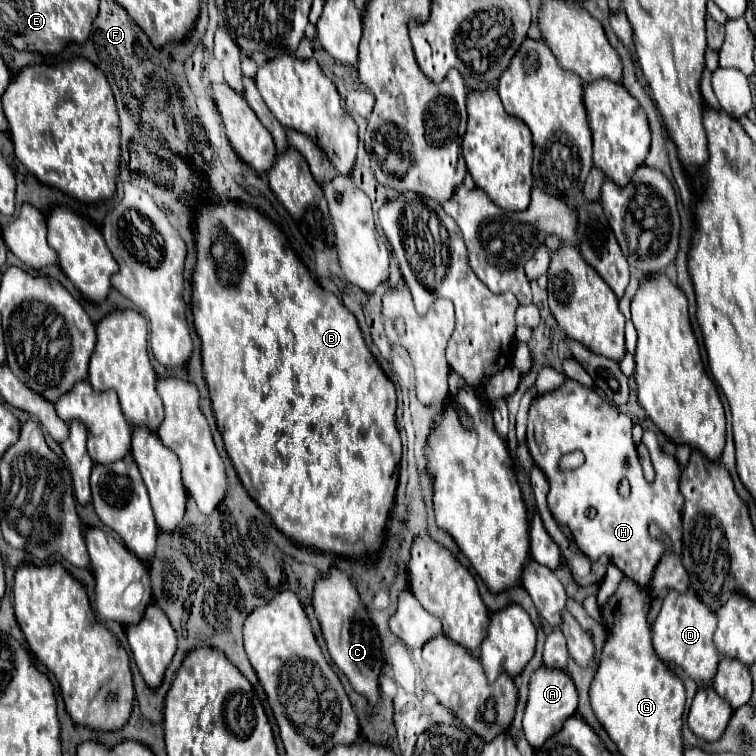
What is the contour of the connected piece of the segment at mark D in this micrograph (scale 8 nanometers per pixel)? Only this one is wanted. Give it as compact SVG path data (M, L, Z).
M672 590L664 598L662 610L652 624L652 646L662 662L680 666L698 684L708 684L714 678L720 662L720 654L712 644L714 630L716 630L716 614L708 610L708 606L700 604L700 600L696 600L696 594L692 590L688 590L686 594Z

